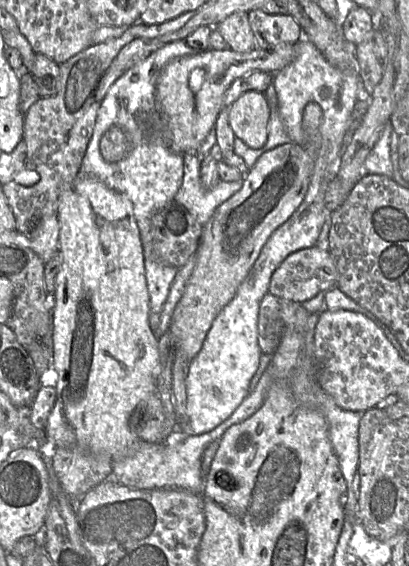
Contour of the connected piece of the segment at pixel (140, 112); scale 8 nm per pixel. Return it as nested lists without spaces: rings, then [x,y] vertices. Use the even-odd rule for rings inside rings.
[[[185,40],[172,41],[136,63],[120,76],[108,89],[101,102],[80,168],[81,176],[91,176],[100,180],[108,188],[125,194],[133,205],[143,246],[150,301],[149,322],[154,333],[159,327],[161,312],[178,268],[156,261],[152,245],[152,216],[159,208],[174,200],[183,180],[183,154],[176,153],[170,148],[169,128],[156,104],[156,82],[162,68],[170,60],[198,52]],[[114,125],[125,131],[131,141],[132,149],[124,159],[118,162],[107,162],[100,152],[100,140],[102,135]]]

